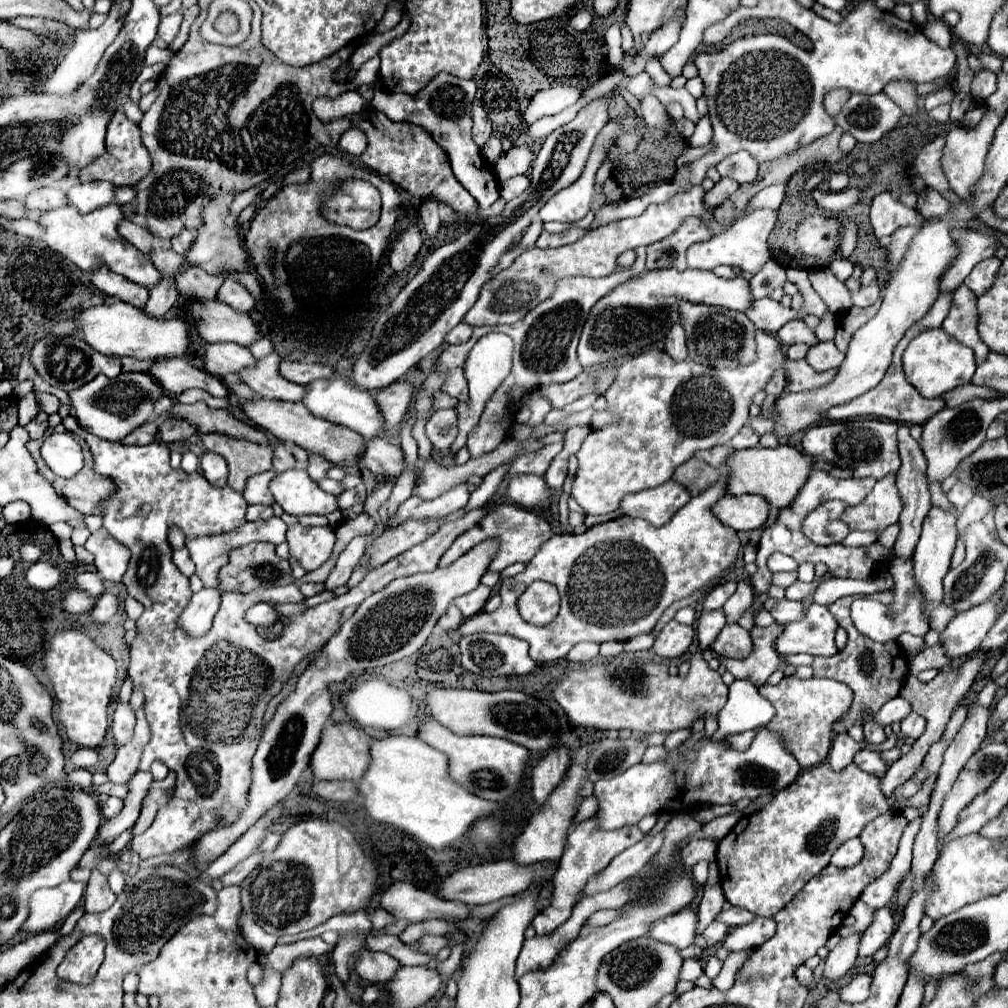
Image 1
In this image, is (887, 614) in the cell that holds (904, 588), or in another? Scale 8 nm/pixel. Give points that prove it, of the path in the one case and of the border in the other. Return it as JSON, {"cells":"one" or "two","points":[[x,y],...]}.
{"cells":"one","points":[[900,602]]}

